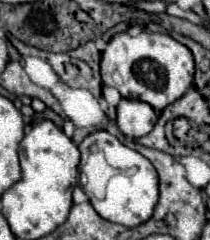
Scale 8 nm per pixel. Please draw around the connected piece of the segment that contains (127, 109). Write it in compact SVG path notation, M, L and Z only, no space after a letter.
M122 99L116 109L118 109L118 117L116 117L118 129L124 135L134 137L134 139L148 135L154 129L156 121L158 121L156 111L150 105L142 103L142 101Z

